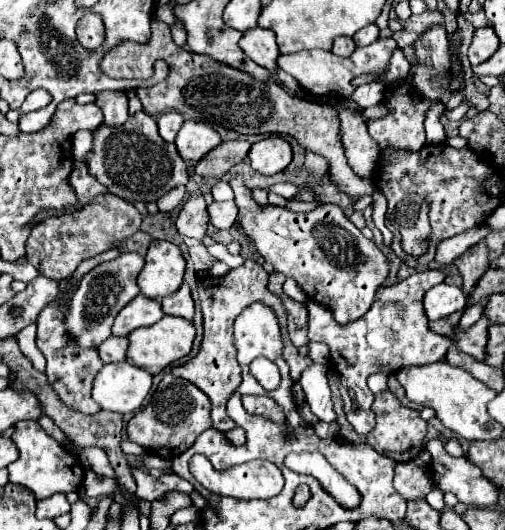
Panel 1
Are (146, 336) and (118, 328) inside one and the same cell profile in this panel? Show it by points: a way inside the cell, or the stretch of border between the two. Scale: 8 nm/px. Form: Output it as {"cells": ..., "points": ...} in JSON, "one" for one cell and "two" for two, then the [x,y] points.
{"cells":"two","points":[[128,337],[135,329],[155,325],[155,323],[157,321],[160,321],[165,315]]}

